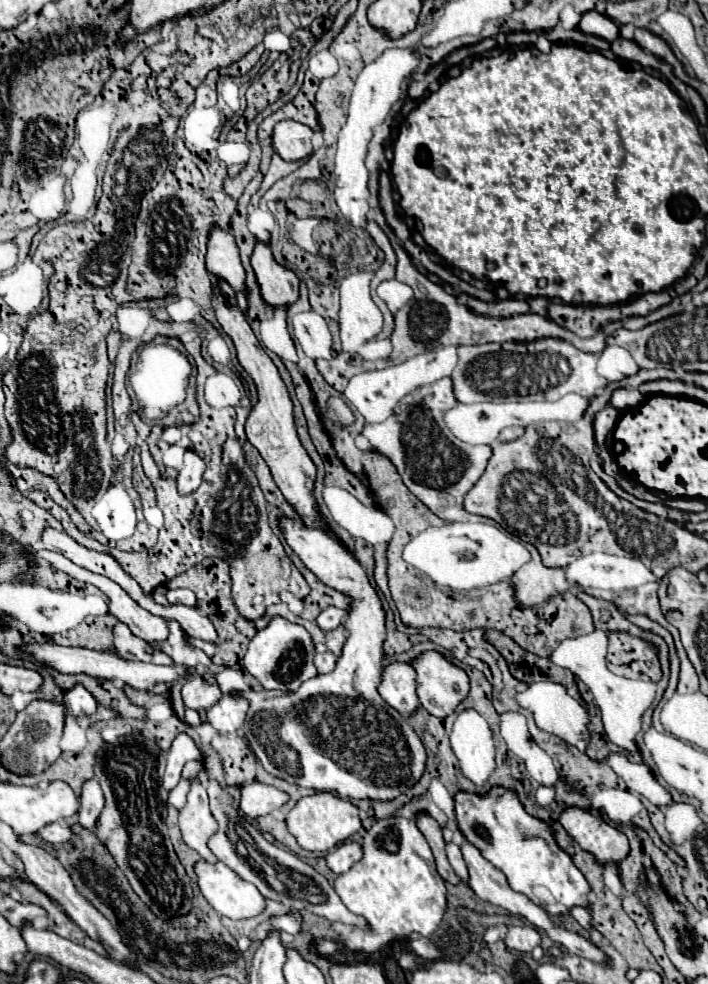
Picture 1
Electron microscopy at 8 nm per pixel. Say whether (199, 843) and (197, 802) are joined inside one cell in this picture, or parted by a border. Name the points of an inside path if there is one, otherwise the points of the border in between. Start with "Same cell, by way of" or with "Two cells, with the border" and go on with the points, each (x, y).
Same cell, by way of (196, 823)

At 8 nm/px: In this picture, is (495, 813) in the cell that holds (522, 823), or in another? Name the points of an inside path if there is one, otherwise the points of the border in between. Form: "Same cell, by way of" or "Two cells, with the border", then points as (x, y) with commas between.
Same cell, by way of (511, 813)

